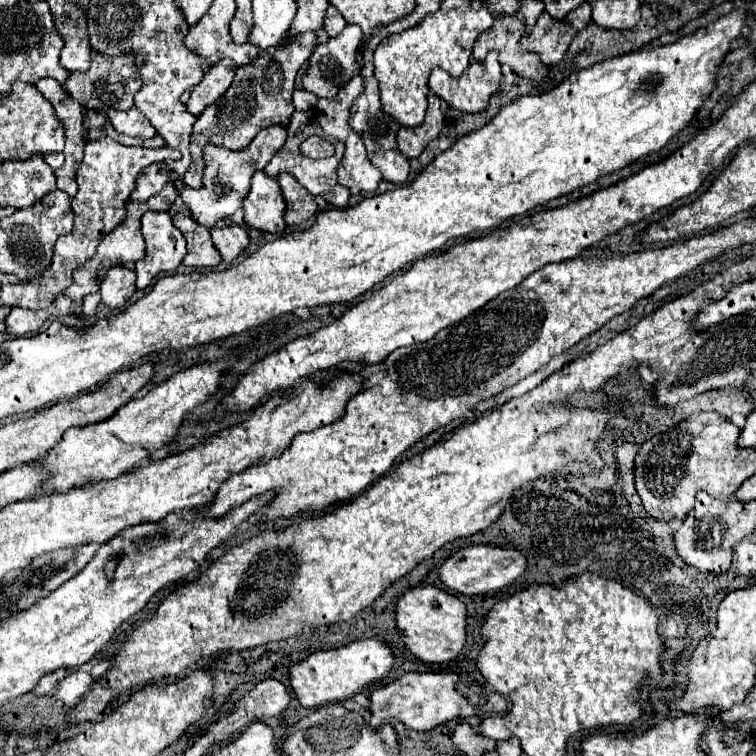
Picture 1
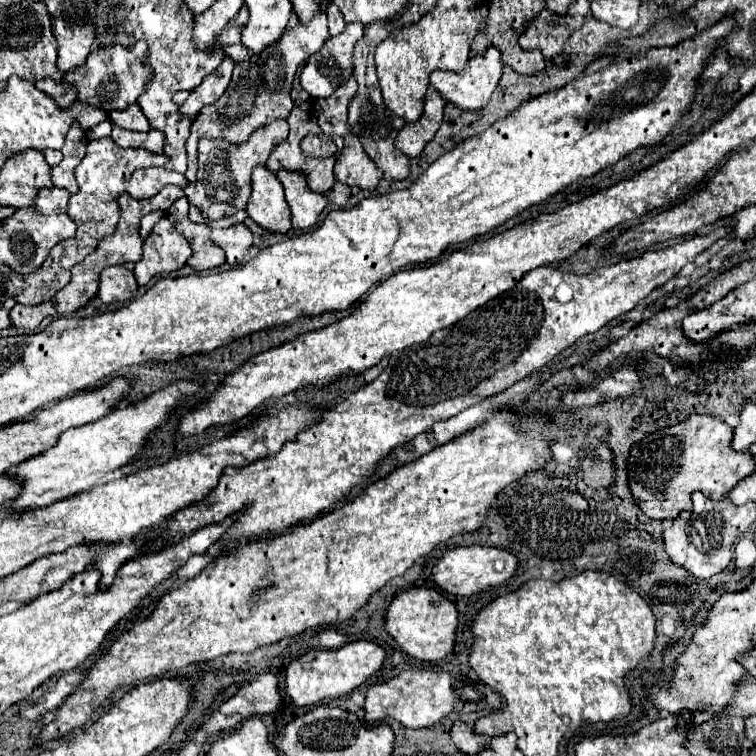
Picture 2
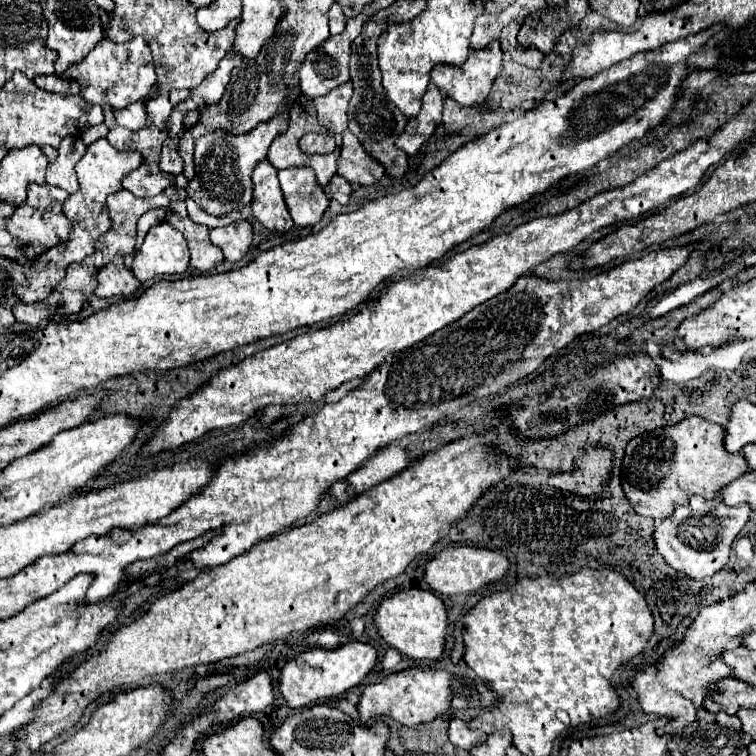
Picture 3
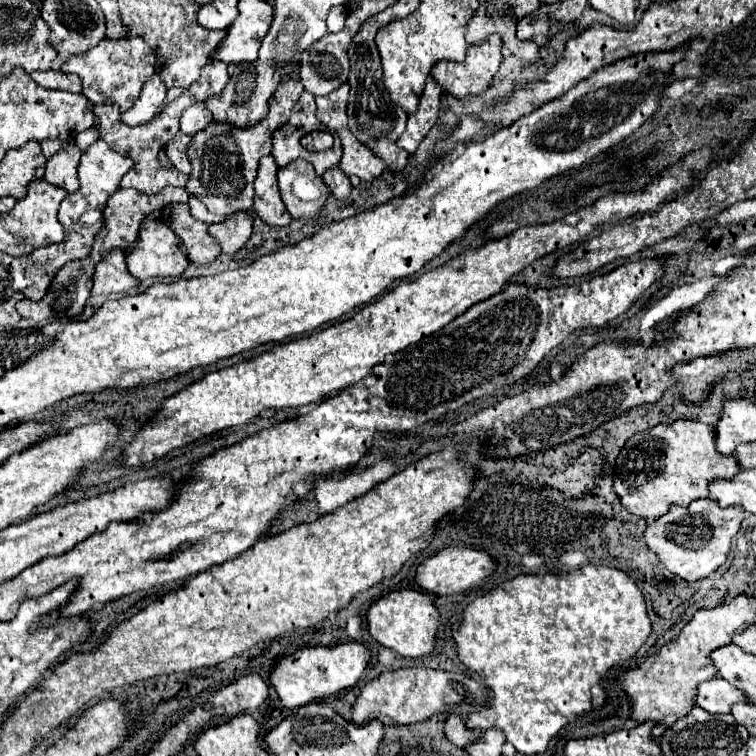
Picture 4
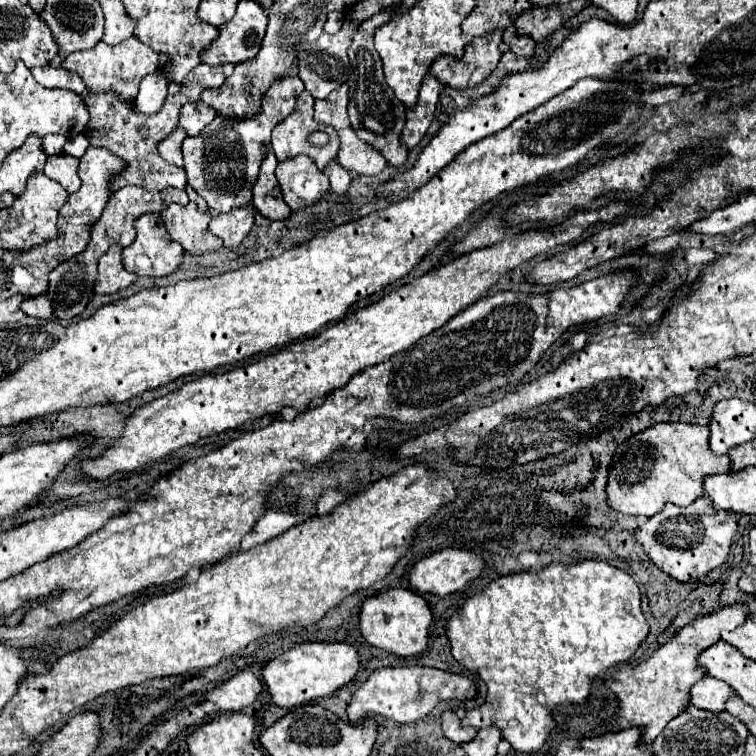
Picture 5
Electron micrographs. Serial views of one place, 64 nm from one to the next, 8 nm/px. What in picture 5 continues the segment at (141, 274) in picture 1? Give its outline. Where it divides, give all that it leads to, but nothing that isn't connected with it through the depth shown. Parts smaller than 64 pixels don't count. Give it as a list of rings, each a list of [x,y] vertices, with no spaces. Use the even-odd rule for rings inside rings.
[[[146,212],[144,216],[136,218],[136,240],[122,250],[122,264],[128,272],[134,272],[136,276],[166,276],[180,268],[182,264],[182,248],[176,244],[160,220],[158,212]]]

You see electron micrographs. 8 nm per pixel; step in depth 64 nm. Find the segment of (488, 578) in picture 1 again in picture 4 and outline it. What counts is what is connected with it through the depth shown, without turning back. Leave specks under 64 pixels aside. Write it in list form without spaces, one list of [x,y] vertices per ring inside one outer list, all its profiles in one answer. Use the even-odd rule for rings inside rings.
[[[450,546],[450,548],[444,548],[440,552],[436,552],[434,556],[426,558],[418,566],[414,580],[424,592],[442,596],[442,594],[466,592],[466,590],[478,586],[494,570],[496,570],[496,564],[486,552],[480,552],[480,550],[474,550],[474,548],[454,548],[454,546]]]

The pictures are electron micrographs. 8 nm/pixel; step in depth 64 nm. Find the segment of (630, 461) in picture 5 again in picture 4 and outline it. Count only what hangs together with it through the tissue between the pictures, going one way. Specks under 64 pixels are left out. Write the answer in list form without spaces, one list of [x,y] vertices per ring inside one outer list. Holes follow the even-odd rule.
[[[678,420],[674,424],[658,424],[626,440],[614,466],[614,492],[624,510],[638,518],[654,520],[666,514],[672,504],[688,506],[696,498],[708,498],[710,480],[730,478],[738,472],[736,458],[716,450],[716,432],[712,426]]]

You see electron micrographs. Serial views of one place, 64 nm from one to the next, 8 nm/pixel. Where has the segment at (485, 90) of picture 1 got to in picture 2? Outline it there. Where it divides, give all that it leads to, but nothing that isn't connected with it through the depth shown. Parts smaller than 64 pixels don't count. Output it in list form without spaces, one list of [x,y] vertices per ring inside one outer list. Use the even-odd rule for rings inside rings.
[[[490,46],[486,52],[472,56],[468,60],[468,66],[460,72],[444,72],[444,70],[434,70],[430,74],[430,84],[452,104],[456,104],[462,110],[482,110],[494,88],[498,86],[498,80],[502,76],[502,62],[500,62],[500,50],[496,46]]]

